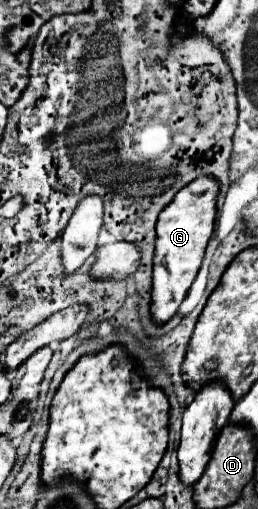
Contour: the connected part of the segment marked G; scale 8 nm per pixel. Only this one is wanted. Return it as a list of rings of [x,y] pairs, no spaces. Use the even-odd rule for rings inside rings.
[[[200,176],[184,186],[172,204],[168,204],[156,222],[156,254],[154,254],[154,278],[152,278],[152,318],[154,322],[170,320],[180,302],[184,300],[188,288],[192,286],[204,252],[206,244],[214,232],[216,220],[216,202],[220,194],[220,182],[214,176]]]

